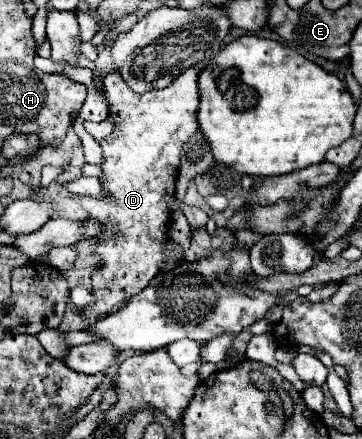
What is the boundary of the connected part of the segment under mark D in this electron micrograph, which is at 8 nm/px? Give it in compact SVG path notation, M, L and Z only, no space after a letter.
M207 60L195 64L195 68L187 68L167 88L147 94L131 92L117 70L105 76L109 118L115 124L113 132L101 142L103 176L99 180L105 196L77 196L77 202L87 210L89 218L103 224L103 240L93 246L93 256L103 262L91 276L91 296L95 302L83 311L88 319L96 320L108 314L119 302L141 292L161 270L167 254L179 260L183 258L183 248L167 238L173 214L169 204L175 200L181 148L197 132L197 72L205 68L205 64Z

